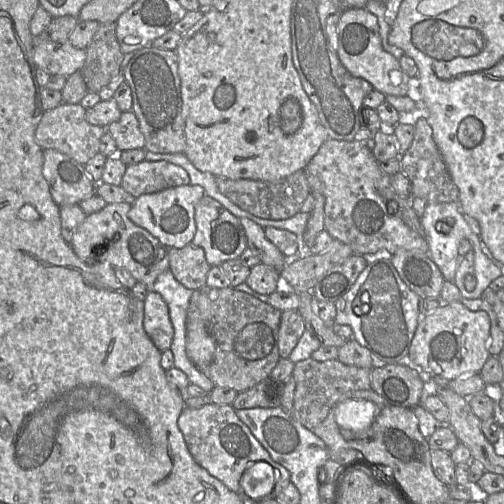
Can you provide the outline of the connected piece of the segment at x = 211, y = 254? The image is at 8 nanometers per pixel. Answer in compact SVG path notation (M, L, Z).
M205 195L195 206L196 232L191 244L201 247L211 267L238 259L248 247L240 218Z

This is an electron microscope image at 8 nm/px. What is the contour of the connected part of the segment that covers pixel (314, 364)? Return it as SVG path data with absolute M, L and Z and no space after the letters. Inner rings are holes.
M309 358L298 361L295 363L293 378L295 390L292 414L309 430L318 426L327 417L343 394L371 388L370 369L347 365L338 359L321 362Z

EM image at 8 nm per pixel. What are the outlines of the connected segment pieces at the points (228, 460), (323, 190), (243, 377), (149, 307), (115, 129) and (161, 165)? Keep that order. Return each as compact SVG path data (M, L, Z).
M210 403L200 408L186 407L180 414L177 424L194 460L246 501L240 479L243 472L255 462L263 461L274 468L277 478L274 497L279 494L284 485L291 483L289 471L271 458L250 429L238 418L231 405Z
M327 139L304 168L311 193L319 192L324 196L324 227L334 240L351 247L354 254L375 253L386 250L394 253L401 249L418 250L427 253L426 239L411 229L398 215L390 213L388 203L376 188L376 181L384 173L379 162L369 148L369 142Z
M203 287L193 291L187 319L202 320L215 341L215 353L209 367L200 370L215 387L242 392L270 377L280 360L278 331L281 311L234 288Z
M148 291L143 302L145 332L160 351L170 350L174 338L174 327L167 304L162 296L154 291Z
M122 112L120 118L106 127L115 140L118 150L144 148L145 138L139 128L136 115L132 112Z
M144 160L127 165L120 186L137 198L189 183L189 175L183 168L167 161Z

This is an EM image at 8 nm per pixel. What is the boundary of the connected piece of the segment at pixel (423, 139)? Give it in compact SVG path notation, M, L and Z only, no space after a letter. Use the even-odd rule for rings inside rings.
M420 118L414 125L414 138L409 148L399 157L401 171L410 181L411 196L420 197L427 203L458 203L459 189L454 183L434 139L431 126Z

